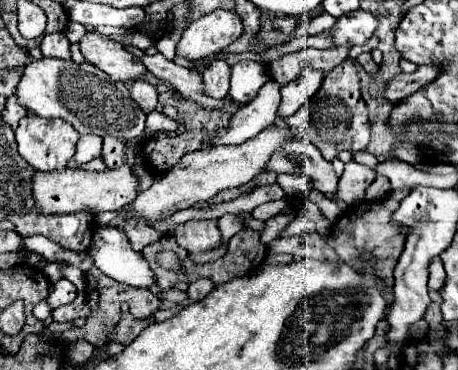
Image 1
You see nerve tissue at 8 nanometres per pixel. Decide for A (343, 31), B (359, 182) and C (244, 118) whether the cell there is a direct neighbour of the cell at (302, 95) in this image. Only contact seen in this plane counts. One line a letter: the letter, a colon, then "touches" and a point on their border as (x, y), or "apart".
A: apart
B: apart
C: touches (280, 101)

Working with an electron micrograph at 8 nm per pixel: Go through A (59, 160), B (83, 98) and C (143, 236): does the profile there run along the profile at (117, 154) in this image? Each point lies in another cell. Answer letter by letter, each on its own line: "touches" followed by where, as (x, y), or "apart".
A: apart
B: touches (114, 137)
C: apart

